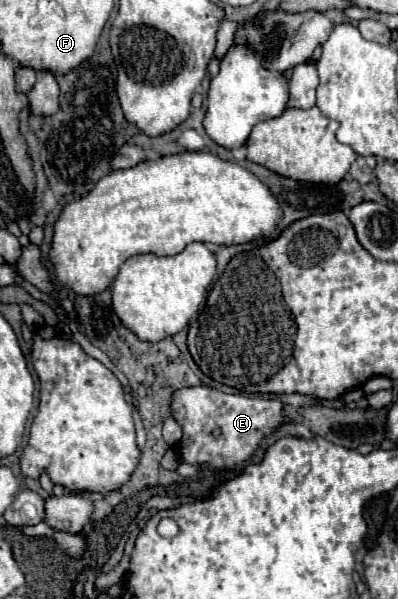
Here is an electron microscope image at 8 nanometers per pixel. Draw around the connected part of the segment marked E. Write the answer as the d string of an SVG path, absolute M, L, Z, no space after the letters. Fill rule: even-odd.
M206 386L180 388L172 394L170 410L184 432L178 442L180 458L194 466L204 464L208 470L226 470L248 462L262 446L264 438L290 422L280 400L260 395L226 394ZM214 428L220 428L220 436L214 436Z

